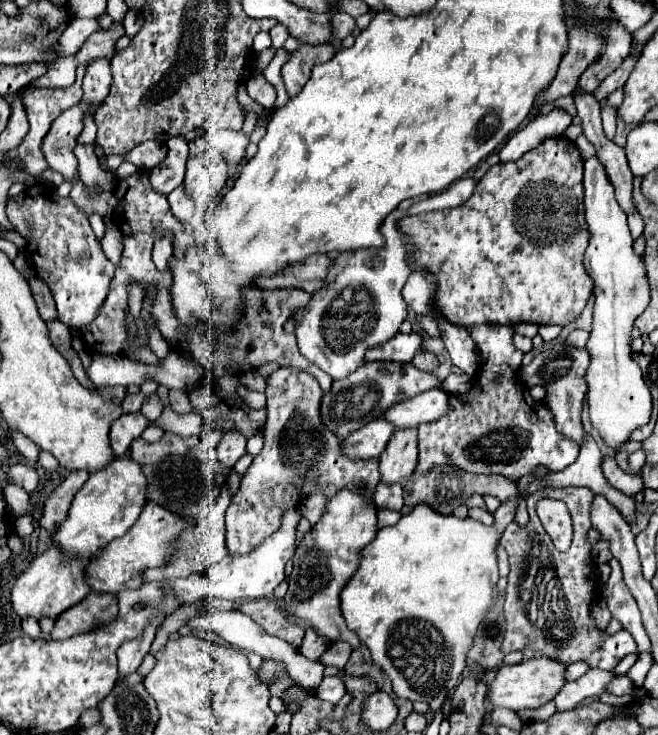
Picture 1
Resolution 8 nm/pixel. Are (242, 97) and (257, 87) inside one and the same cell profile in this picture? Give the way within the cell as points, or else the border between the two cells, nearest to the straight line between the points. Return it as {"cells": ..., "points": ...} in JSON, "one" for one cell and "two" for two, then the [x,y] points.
{"cells":"two","points":[[244,84],[246,86],[246,90],[249,96],[255,102],[257,102],[257,104],[260,104],[261,106],[265,107],[268,111]]}

